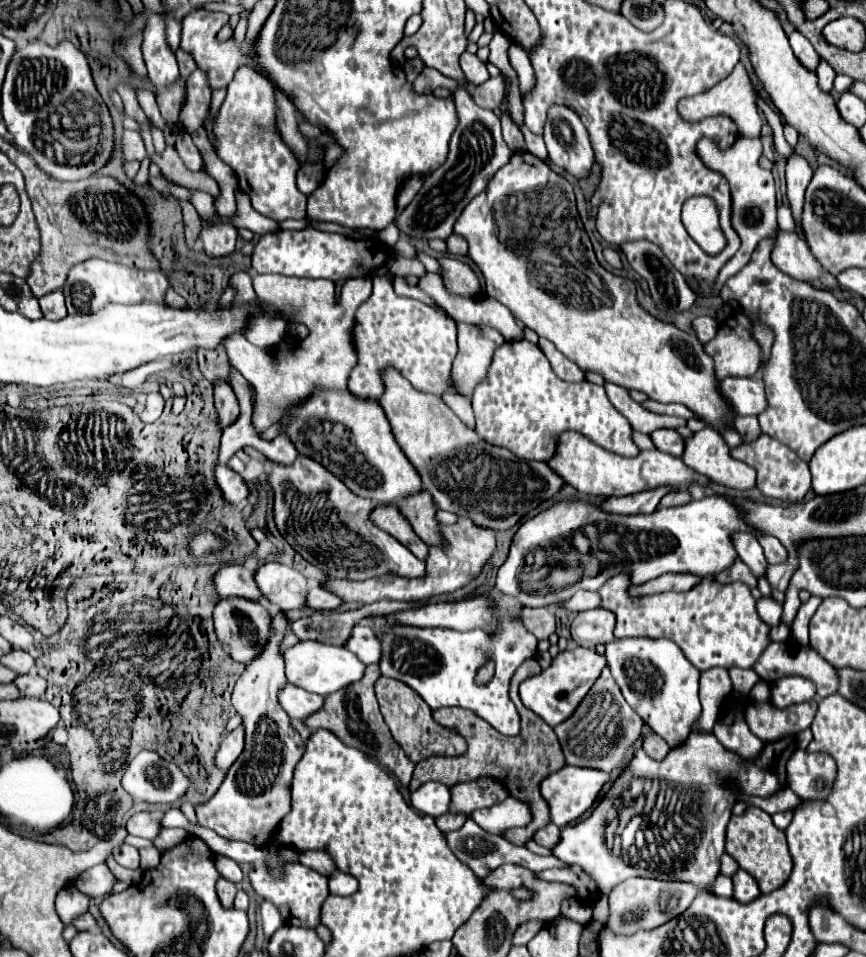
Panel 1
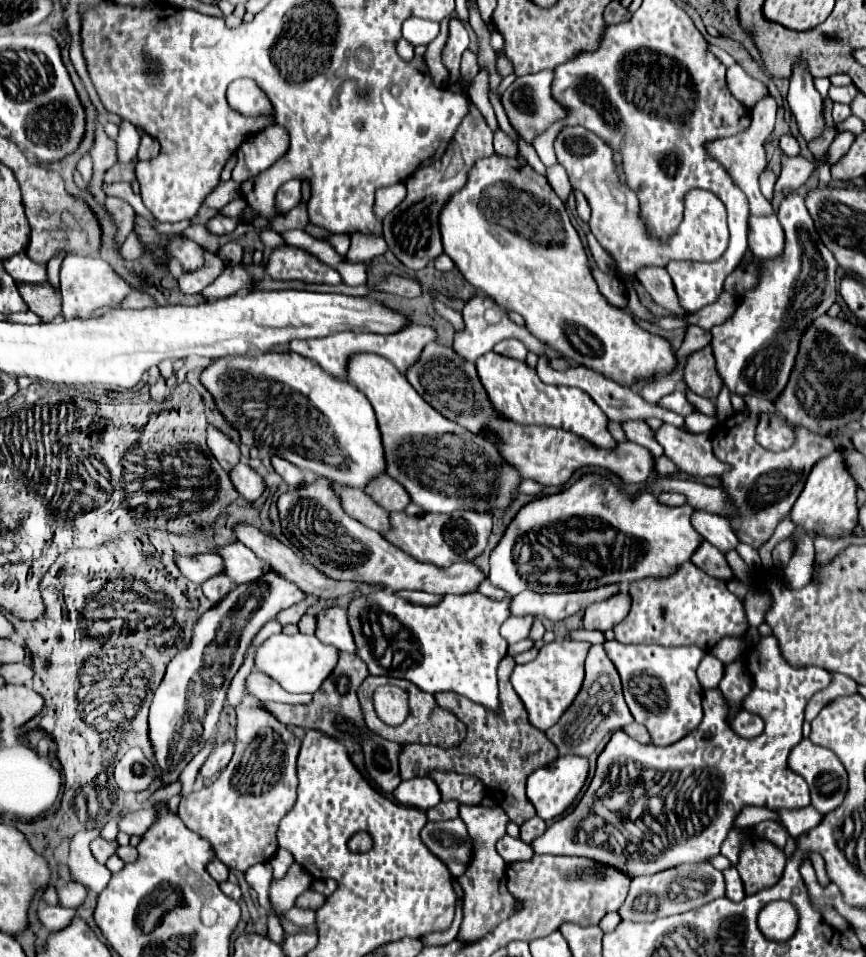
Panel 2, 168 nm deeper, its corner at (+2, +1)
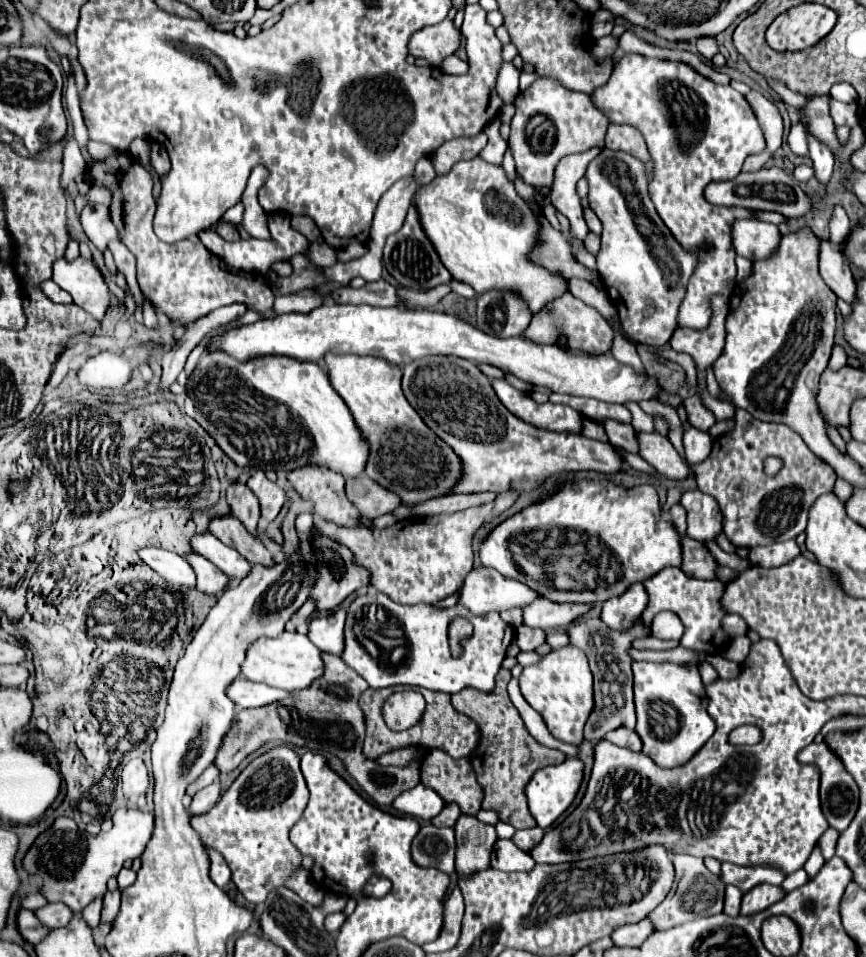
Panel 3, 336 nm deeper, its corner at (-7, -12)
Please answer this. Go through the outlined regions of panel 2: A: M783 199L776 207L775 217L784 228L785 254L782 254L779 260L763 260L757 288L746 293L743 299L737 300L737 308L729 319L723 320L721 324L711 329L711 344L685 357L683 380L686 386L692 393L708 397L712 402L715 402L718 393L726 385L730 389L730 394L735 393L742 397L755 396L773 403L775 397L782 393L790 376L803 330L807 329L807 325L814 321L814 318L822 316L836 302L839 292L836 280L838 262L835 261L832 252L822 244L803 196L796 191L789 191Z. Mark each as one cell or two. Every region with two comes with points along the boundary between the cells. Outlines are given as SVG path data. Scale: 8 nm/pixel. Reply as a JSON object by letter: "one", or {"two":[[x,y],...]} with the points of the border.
{"A":{"two":[[711,344],[715,364],[724,384]]}}

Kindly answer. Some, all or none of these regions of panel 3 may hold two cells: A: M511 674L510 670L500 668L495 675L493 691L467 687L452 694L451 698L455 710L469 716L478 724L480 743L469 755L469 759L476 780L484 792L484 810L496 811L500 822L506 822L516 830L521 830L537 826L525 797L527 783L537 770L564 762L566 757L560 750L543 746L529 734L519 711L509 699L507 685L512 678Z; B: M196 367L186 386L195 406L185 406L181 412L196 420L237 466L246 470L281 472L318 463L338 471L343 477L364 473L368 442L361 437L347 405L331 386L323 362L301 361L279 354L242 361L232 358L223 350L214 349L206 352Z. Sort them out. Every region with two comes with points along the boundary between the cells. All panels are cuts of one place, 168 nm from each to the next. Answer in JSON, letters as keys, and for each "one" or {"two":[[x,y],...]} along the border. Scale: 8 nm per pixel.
{"A":"one","B":"one"}

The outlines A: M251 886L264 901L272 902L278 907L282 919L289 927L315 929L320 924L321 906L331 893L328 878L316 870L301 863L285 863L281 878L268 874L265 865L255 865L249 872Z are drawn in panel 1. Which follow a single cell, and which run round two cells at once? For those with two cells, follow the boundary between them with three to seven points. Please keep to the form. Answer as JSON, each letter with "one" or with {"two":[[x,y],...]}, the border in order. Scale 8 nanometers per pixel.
{"A":"one"}

